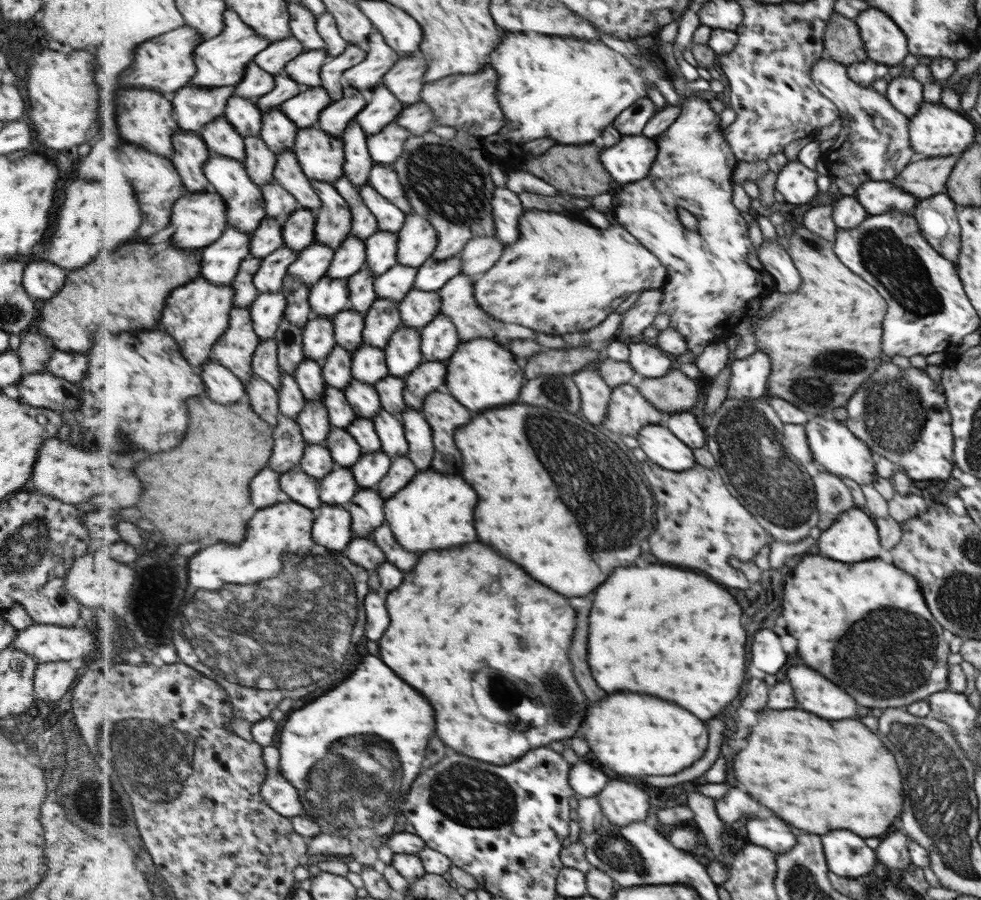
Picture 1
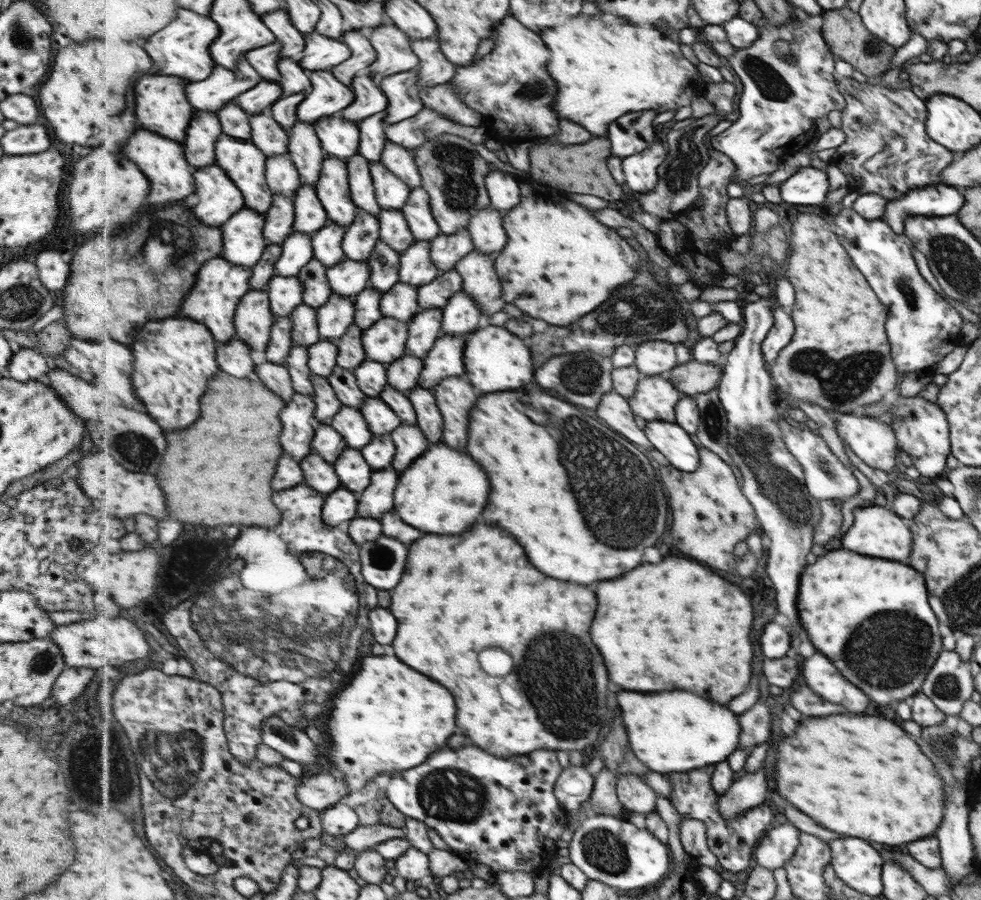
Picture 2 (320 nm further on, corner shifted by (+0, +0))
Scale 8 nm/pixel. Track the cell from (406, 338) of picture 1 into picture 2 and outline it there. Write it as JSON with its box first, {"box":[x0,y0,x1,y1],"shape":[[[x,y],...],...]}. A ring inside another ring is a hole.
{"box":[408,309,443,360],"shape":[[[424,309],[412,318],[409,322],[408,353],[423,360],[427,358],[427,354],[442,335],[443,315],[443,309]]]}

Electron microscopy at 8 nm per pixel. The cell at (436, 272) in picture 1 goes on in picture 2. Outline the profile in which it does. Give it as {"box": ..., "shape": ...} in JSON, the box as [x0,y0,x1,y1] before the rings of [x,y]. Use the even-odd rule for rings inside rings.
{"box":[432,228,475,272],"shape":[[[463,228],[457,234],[442,234],[437,236],[436,240],[432,240],[432,259],[441,272],[449,272],[475,249],[475,241],[468,228]]]}

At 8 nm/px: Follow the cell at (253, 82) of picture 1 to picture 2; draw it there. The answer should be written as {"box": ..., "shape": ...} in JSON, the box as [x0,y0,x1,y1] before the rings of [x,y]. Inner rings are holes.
{"box":[245,38,283,84],"shape":[[[276,38],[267,46],[250,50],[245,57],[255,67],[255,70],[261,74],[263,80],[280,84],[283,81],[283,75],[278,64],[281,59],[280,52],[282,48],[283,43]]]}

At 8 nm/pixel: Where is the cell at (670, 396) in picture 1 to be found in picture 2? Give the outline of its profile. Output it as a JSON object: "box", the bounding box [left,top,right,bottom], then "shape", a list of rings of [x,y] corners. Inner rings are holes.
{"box":[668,358,723,398],"shape":[[[691,358],[686,364],[673,369],[668,377],[683,394],[695,398],[696,395],[718,388],[723,372],[723,366],[703,364]]]}

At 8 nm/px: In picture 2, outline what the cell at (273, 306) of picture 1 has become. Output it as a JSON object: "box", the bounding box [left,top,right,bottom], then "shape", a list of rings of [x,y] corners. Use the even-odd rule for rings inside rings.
{"box":[267,276,304,319],"shape":[[[275,276],[267,286],[267,291],[272,300],[272,311],[277,319],[281,317],[288,317],[293,314],[293,311],[304,304],[304,284],[301,279],[297,277]]]}

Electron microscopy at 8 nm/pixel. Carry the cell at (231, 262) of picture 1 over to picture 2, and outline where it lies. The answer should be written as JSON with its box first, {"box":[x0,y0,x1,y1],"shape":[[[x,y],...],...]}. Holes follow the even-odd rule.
{"box":[221,206,269,267],"shape":[[[245,206],[225,222],[221,228],[224,235],[221,256],[239,266],[254,267],[269,245],[264,235],[266,215]]]}

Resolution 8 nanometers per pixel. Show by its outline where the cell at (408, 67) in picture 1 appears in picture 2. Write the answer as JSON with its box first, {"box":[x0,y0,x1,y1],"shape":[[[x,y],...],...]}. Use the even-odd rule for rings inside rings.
{"box":[412,38,458,88],"shape":[[[439,38],[412,41],[415,54],[420,58],[418,68],[419,88],[447,84],[455,78],[458,66],[453,64],[442,50]]]}

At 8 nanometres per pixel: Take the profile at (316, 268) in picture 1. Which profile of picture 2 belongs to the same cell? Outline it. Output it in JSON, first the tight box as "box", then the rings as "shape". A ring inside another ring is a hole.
{"box":[313,222,347,268],"shape":[[[329,222],[322,230],[313,233],[314,257],[329,268],[344,261],[347,258],[344,251],[345,234],[347,234],[347,227],[339,226],[335,222]]]}

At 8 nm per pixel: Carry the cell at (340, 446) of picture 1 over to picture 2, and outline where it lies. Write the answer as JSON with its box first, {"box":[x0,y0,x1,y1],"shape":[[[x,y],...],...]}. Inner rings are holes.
{"box":[330,405,374,449],"shape":[[[343,405],[330,422],[347,441],[349,447],[361,449],[372,441],[374,434],[361,409]]]}

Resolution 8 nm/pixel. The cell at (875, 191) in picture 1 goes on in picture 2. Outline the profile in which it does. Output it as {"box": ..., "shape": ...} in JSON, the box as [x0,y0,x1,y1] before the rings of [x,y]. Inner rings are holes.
{"box":[883,182,965,233],"shape":[[[943,182],[941,186],[924,186],[910,190],[904,196],[886,202],[883,213],[885,222],[889,222],[889,227],[897,233],[903,231],[903,221],[914,216],[956,216],[964,206],[965,198],[962,191],[962,188]]]}

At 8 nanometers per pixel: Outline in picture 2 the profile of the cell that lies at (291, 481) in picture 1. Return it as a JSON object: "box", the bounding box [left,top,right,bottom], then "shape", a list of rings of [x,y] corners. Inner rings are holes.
{"box":[301,452,341,496],"shape":[[[312,452],[301,461],[305,471],[305,484],[327,496],[341,487],[341,481],[335,465],[327,463],[319,453]]]}

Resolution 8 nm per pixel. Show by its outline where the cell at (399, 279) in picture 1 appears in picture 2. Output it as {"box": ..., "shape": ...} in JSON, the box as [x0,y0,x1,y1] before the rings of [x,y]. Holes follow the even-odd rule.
{"box":[401,241,441,287],"shape":[[[416,241],[401,257],[401,280],[416,287],[425,286],[441,275],[432,259],[432,241]]]}

